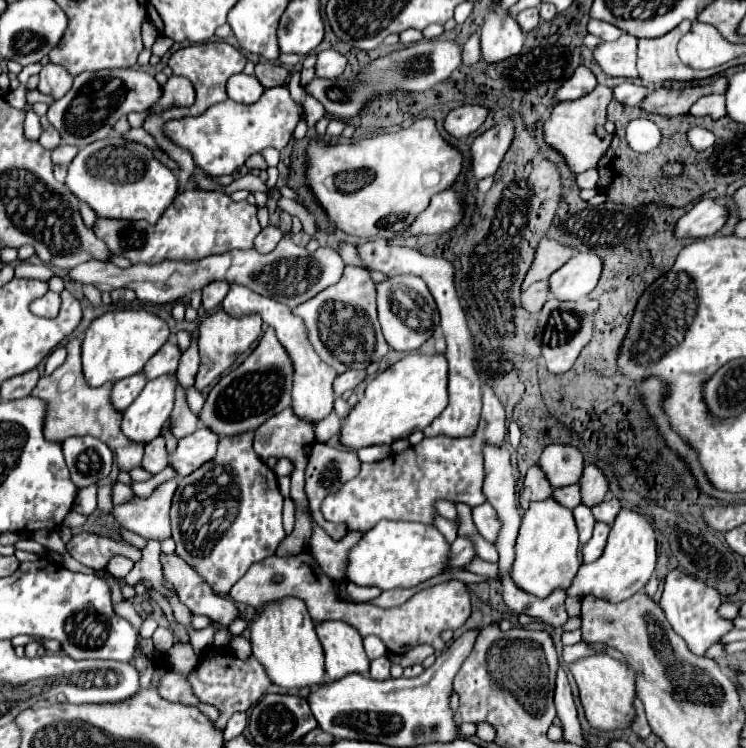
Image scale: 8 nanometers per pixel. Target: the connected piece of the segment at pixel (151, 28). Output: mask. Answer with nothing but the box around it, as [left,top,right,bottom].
[141,19,158,49]

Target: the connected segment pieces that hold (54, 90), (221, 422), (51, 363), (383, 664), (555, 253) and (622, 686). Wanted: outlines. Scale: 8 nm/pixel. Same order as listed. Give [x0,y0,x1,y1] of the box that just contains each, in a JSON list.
[[37,61,73,99],[199,327,293,435],[45,347,67,375],[369,657,391,681],[523,239,573,291],[569,655,635,731]]

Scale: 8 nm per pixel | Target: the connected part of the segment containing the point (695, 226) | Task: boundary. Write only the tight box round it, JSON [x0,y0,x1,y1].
[673,199,727,239]

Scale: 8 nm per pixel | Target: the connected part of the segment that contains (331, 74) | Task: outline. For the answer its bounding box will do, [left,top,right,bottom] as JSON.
[315,49,347,79]

